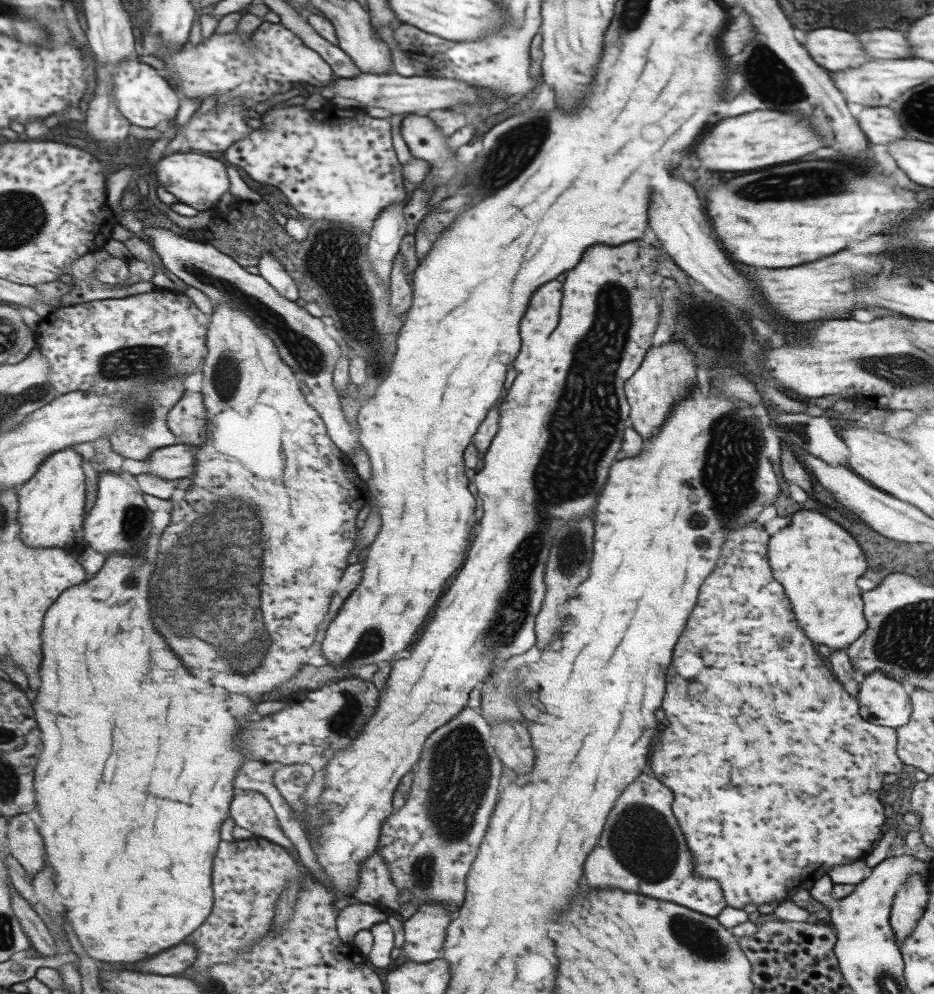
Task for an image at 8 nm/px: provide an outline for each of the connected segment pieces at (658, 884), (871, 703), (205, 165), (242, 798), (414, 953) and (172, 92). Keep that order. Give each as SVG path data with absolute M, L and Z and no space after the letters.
M648 774L634 784L634 788L626 790L626 796L618 800L618 808L614 808L614 816L610 816L610 828L606 828L606 836L602 836L602 844L596 846L594 856L590 856L590 864L586 864L586 878L592 888L620 888L626 892L636 892L656 899L670 901L706 916L717 917L728 906L718 880L696 877L694 875L694 857L672 812L672 792L650 778Z
M872 671L859 684L858 701L866 721L890 728L909 723L912 706L904 686L882 671Z
M188 152L188 154L167 154L157 164L156 180L166 186L183 204L194 206L198 210L215 211L222 196L230 191L230 176L226 161L216 160L204 152Z
M238 791L232 806L232 817L237 825L250 829L258 838L267 838L287 849L295 846L280 825L278 812L269 798L260 792Z
M424 902L418 910L407 920L403 921L404 945L401 947L402 955L406 962L417 964L428 963L445 954L446 938L450 923L453 922L456 913L450 912L450 908L438 904L438 902Z
M137 55L120 63L120 70L116 76L116 96L118 106L124 112L124 116L133 124L144 128L163 128L170 120L175 120L182 106L182 98L176 94L176 88L150 64L142 62Z

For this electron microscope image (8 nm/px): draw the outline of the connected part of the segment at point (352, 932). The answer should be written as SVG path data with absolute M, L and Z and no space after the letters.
M362 902L348 905L341 911L340 918L338 918L342 940L346 940L353 946L357 932L371 929L374 924L386 921L387 917L386 913L375 905Z

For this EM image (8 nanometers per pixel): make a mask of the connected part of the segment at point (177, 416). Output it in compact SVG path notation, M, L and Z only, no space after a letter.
M186 391L184 398L170 411L169 425L182 444L200 447L208 441L208 408L203 391Z

